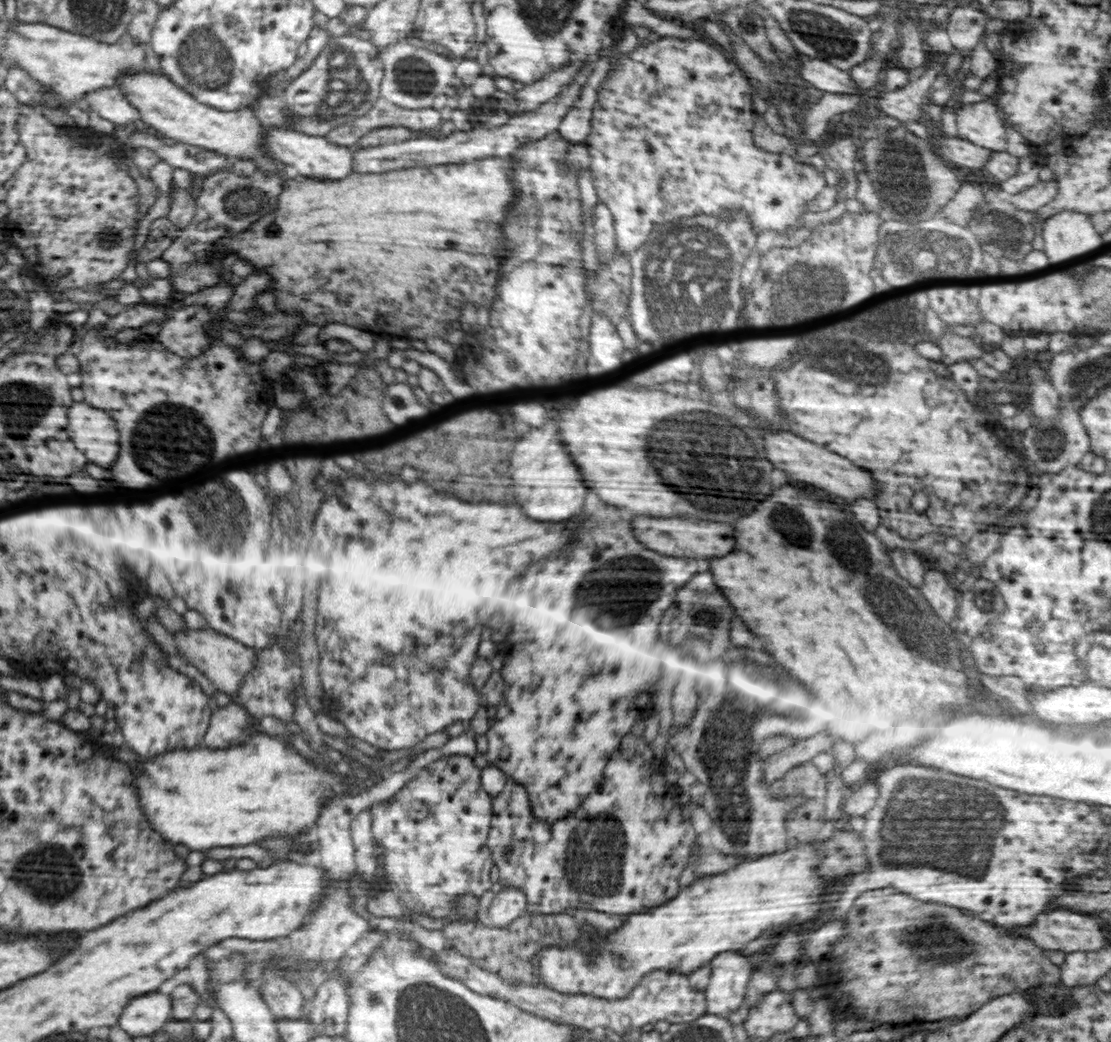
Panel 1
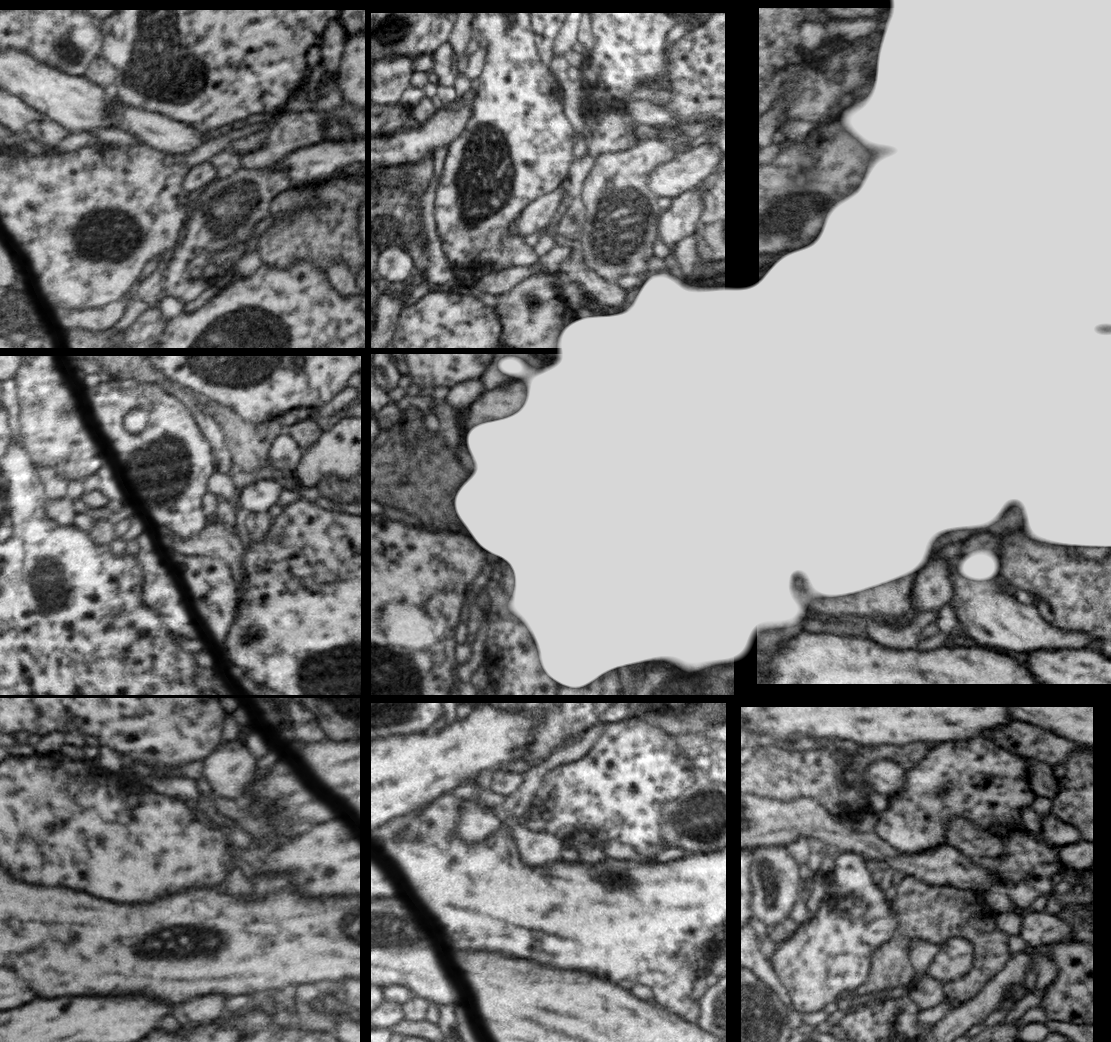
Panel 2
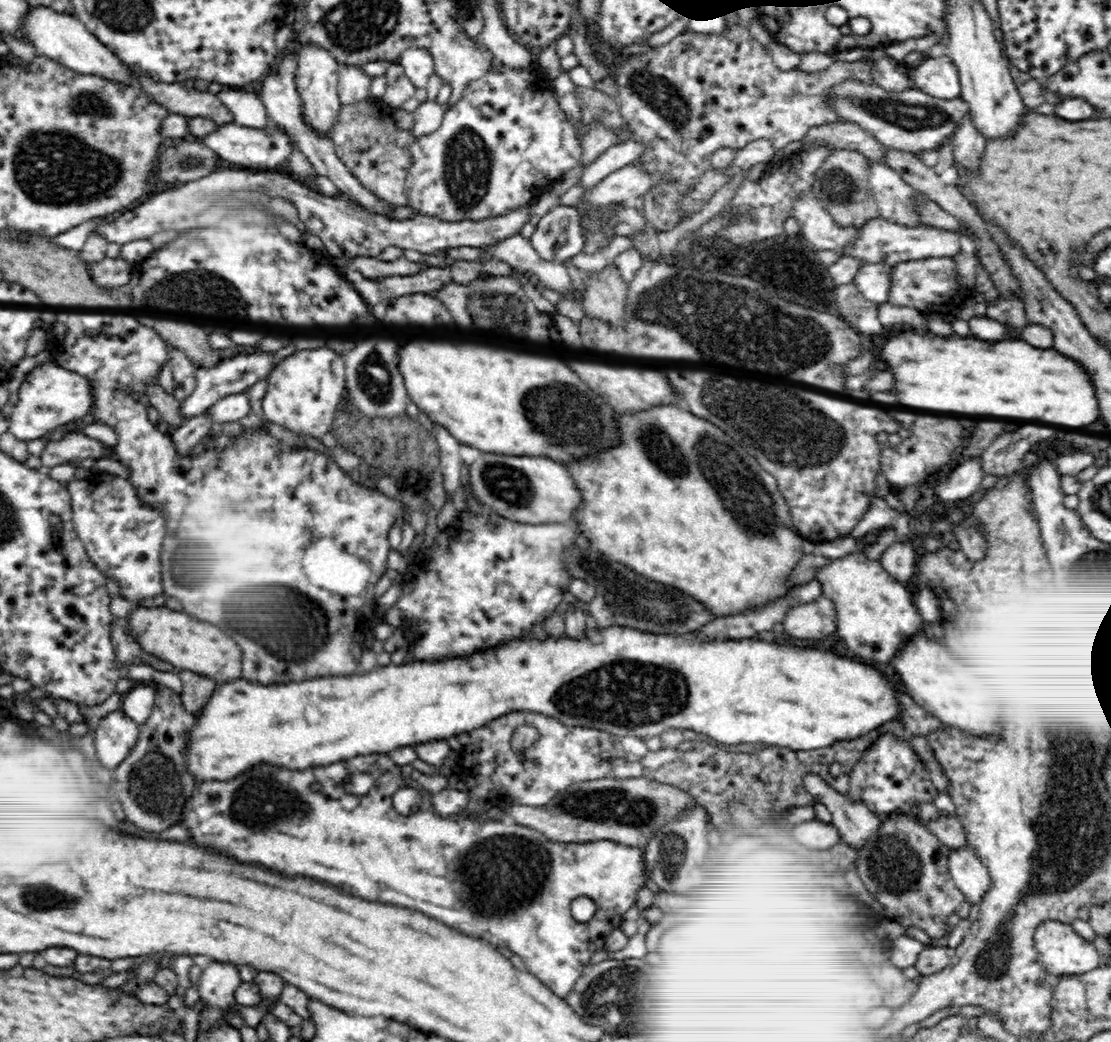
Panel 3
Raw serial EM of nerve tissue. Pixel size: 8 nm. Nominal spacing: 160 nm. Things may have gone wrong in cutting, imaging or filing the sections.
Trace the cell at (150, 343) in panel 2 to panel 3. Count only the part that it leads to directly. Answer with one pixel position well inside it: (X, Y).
(110, 272)

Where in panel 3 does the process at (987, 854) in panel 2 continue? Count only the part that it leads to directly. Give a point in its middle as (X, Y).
(856, 823)

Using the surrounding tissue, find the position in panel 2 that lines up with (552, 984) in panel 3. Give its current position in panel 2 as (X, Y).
(665, 1006)

